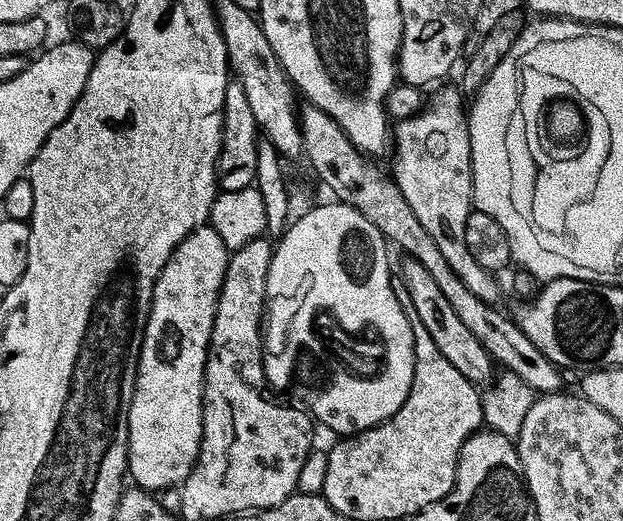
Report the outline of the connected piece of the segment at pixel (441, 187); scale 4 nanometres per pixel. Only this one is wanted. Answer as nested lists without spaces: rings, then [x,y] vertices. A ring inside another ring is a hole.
[[[460,87],[440,88],[436,89],[438,92],[433,97],[428,97],[421,111],[405,120],[396,121],[391,136],[391,179],[402,192],[412,213],[419,218],[420,225],[439,246],[443,259],[462,279],[463,285],[477,299],[497,306],[501,300],[498,277],[479,266],[471,250],[467,250],[467,218],[475,208],[467,104]]]

